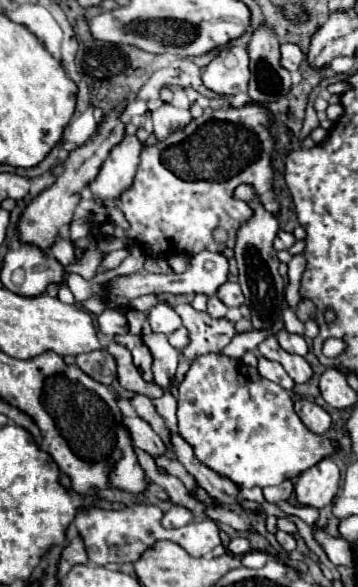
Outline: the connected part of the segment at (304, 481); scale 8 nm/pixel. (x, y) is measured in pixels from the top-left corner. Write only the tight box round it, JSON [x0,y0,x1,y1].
[295,458,339,508]

